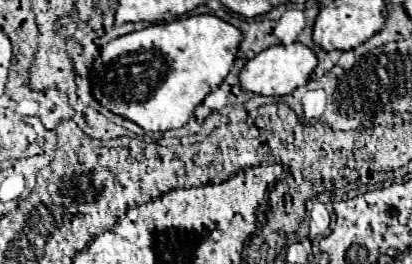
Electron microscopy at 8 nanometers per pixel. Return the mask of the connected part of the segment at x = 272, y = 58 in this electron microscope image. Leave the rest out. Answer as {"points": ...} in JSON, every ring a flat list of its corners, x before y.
{"points":[[293,42,289,46,279,44,247,60,243,70,239,72,239,84,241,84,241,90,245,92,253,92,261,96,285,96,285,94,291,94,295,88,303,86,309,80,309,74,313,72,315,66,317,66,317,58,307,46,299,42]]}

